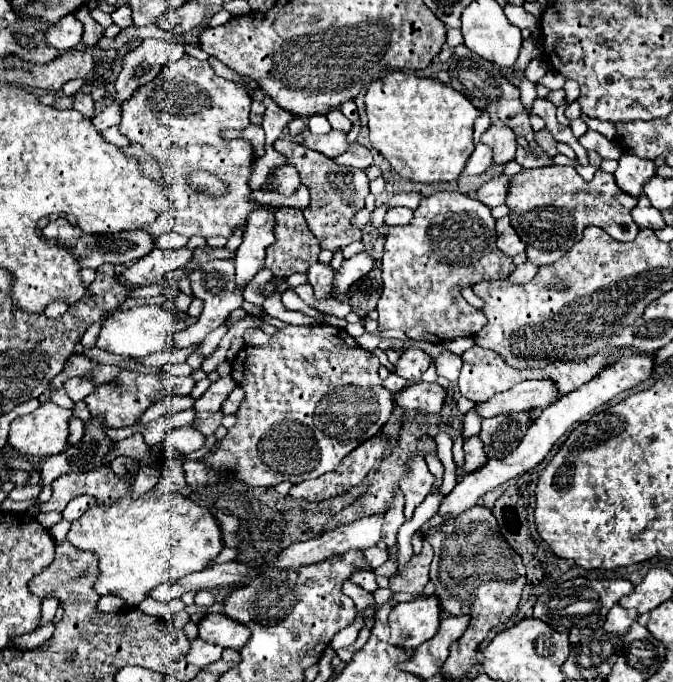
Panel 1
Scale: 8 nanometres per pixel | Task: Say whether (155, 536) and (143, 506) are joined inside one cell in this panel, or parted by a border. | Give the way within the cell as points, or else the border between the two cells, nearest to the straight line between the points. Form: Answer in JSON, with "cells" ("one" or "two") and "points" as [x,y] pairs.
{"cells":"one","points":[[152,520]]}

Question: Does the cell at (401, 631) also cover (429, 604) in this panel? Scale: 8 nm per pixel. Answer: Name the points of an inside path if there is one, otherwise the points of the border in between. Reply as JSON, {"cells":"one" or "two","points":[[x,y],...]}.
{"cells":"one","points":[[418,615]]}

